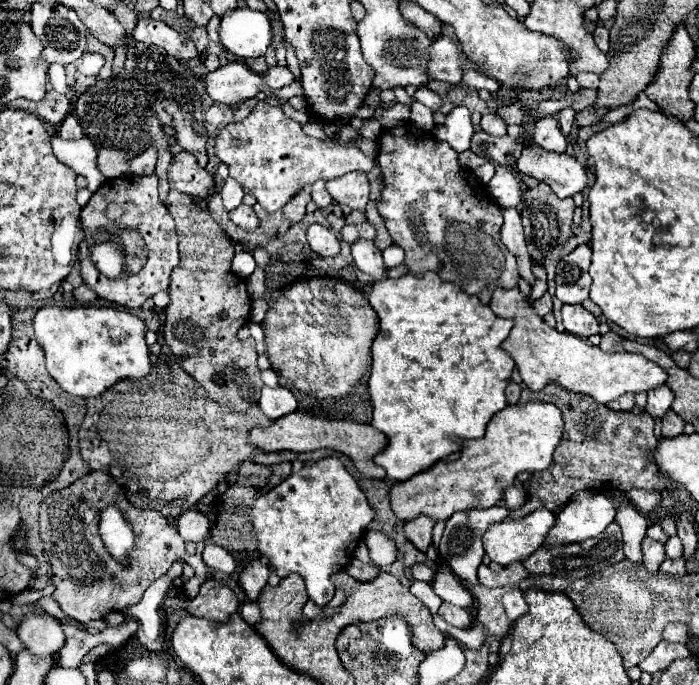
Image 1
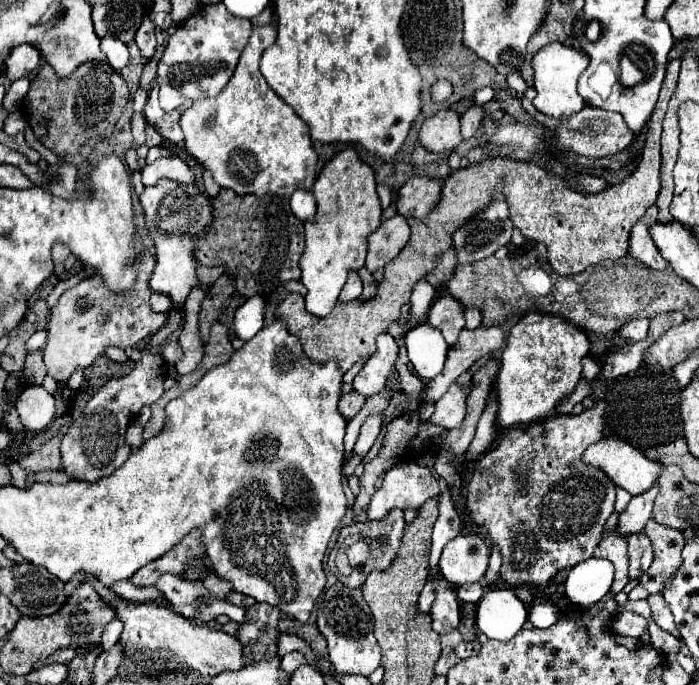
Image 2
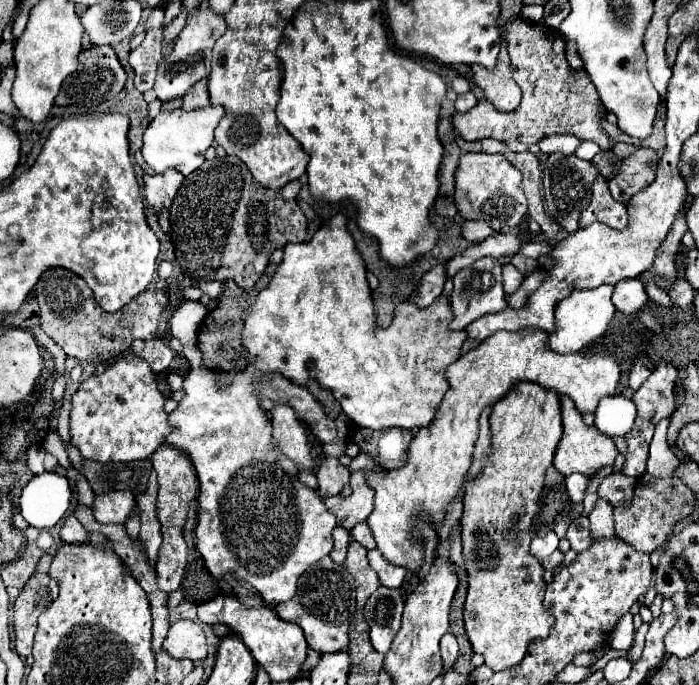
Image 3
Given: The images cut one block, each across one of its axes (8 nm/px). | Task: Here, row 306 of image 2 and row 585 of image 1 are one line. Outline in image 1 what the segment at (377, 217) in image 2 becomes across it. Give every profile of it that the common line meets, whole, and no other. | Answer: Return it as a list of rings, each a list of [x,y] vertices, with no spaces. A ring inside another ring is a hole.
[[[336,458],[304,464],[300,472],[290,474],[280,486],[260,496],[252,506],[258,552],[268,558],[272,570],[280,578],[300,574],[306,582],[310,600],[318,606],[334,598],[330,574],[348,566],[372,518],[374,510],[368,506],[358,482]]]

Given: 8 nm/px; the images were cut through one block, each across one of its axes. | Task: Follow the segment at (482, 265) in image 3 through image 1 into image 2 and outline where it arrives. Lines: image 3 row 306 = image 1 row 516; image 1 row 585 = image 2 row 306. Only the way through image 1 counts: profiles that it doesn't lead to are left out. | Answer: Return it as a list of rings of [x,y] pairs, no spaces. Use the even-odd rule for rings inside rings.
[[[470,306],[470,308],[464,310],[464,318],[466,318],[466,328],[468,328],[468,330],[478,328],[480,322],[482,322],[482,314],[480,314],[480,310],[474,308],[474,306]]]

